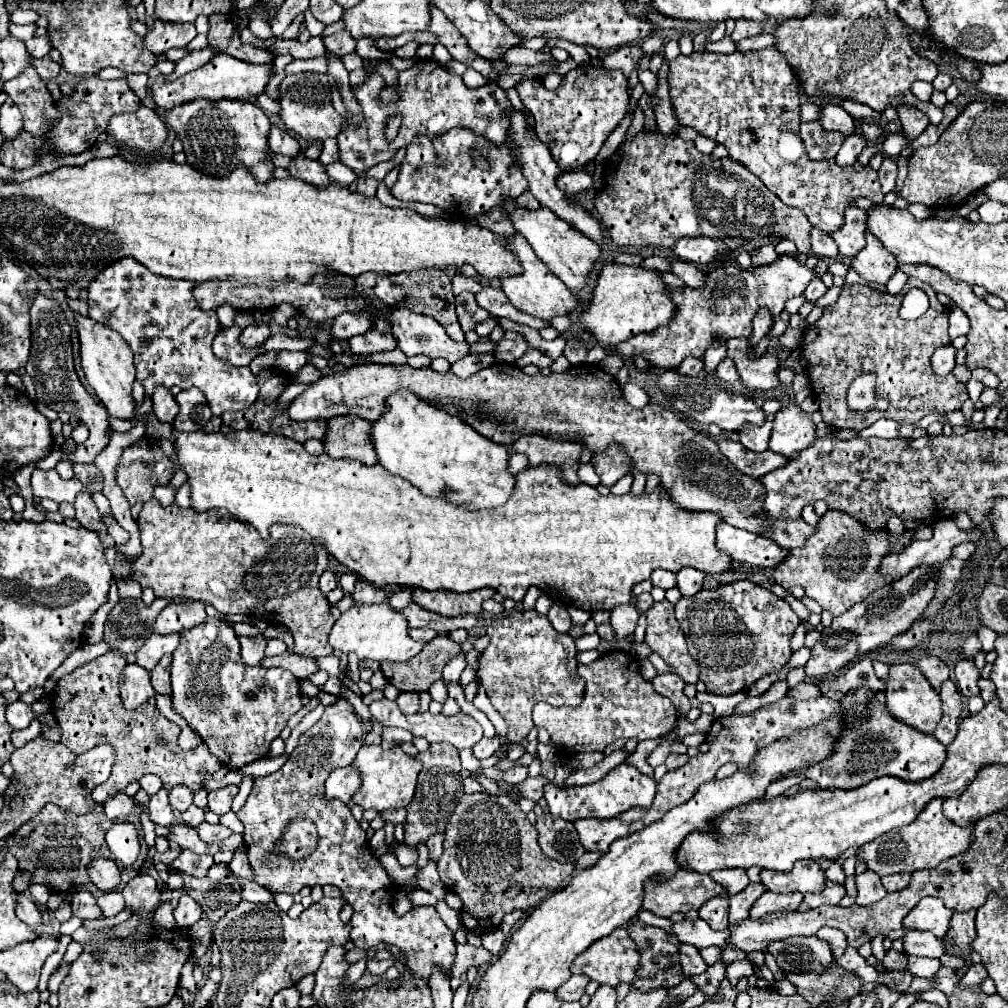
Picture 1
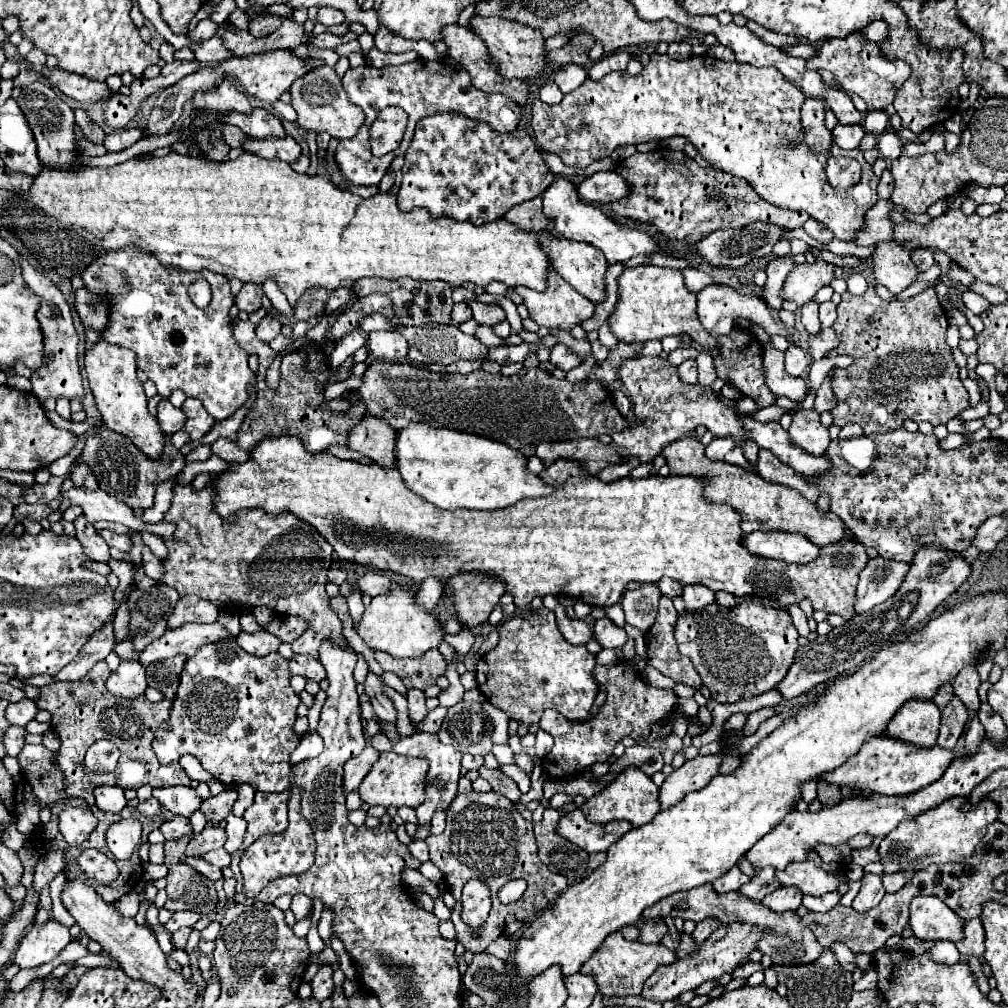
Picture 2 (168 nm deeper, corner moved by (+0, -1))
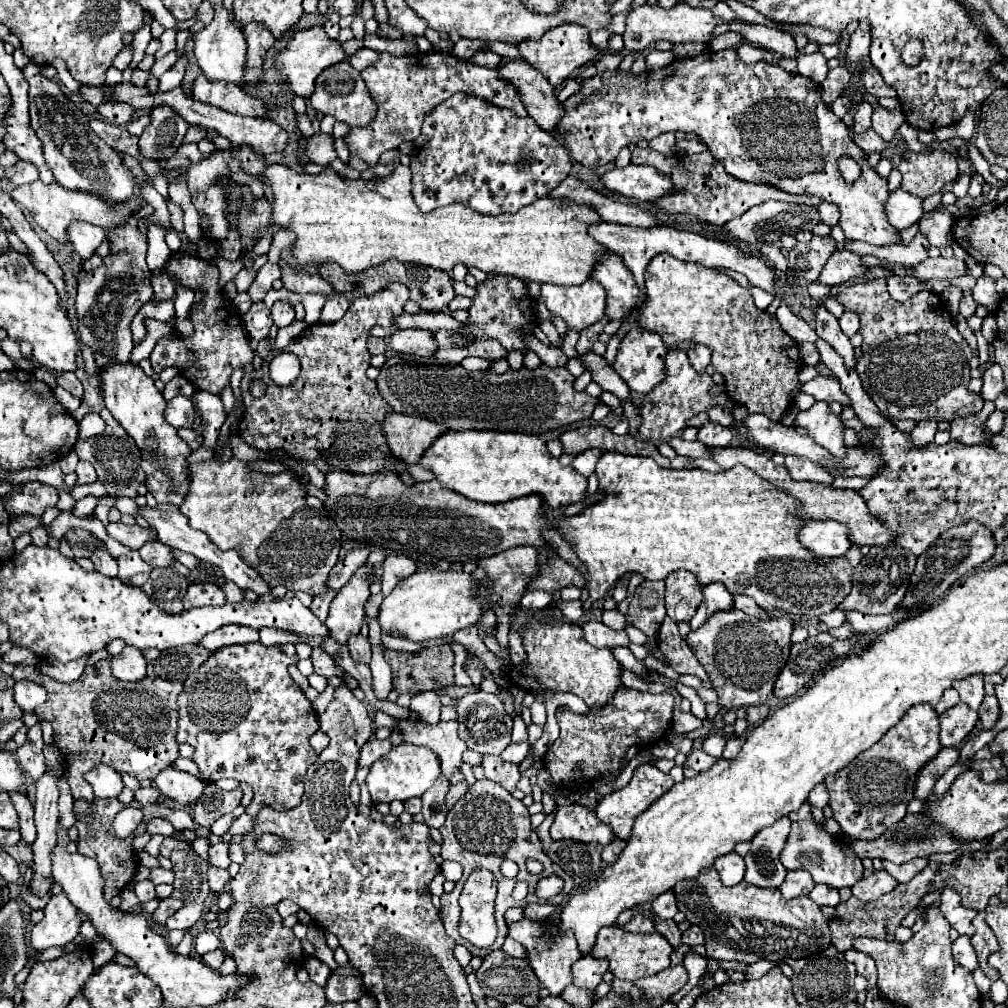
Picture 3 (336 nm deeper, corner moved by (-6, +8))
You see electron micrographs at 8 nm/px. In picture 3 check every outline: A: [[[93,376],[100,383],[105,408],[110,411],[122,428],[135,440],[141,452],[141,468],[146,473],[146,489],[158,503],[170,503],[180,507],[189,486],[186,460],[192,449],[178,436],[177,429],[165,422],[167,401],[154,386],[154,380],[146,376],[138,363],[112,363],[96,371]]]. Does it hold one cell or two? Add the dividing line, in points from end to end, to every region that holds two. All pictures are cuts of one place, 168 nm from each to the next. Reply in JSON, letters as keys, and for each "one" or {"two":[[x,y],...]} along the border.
{"A":"one"}

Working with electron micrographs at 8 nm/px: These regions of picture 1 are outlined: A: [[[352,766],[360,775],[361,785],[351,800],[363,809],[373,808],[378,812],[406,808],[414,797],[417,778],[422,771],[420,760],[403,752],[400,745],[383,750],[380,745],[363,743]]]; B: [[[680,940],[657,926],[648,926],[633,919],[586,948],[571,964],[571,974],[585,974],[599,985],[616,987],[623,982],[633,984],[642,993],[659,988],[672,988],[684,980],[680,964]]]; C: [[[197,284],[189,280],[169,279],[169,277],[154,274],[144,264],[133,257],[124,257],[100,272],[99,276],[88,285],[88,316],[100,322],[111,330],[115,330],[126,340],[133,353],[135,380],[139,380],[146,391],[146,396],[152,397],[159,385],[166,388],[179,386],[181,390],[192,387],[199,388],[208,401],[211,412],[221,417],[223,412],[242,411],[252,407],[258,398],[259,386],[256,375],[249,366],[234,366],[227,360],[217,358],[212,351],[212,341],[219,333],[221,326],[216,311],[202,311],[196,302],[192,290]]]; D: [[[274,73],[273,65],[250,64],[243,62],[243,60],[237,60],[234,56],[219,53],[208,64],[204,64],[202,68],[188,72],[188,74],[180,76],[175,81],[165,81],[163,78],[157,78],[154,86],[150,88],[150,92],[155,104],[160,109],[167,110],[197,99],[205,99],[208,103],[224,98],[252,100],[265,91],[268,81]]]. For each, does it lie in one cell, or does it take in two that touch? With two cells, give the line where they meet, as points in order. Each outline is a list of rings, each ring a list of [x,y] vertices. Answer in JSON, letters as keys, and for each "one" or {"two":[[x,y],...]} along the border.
{"A":"one","B":{"two":[[625,927],[639,954],[633,984]]},"C":"one","D":"one"}

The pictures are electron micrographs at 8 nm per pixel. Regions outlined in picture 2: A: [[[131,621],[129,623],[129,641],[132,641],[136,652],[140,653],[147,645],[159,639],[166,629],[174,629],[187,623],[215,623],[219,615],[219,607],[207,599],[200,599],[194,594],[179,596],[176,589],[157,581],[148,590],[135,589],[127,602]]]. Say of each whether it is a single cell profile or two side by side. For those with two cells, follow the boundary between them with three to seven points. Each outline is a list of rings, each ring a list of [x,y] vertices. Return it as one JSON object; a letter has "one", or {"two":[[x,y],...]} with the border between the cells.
{"A":{"two":[[179,596],[167,619],[169,627]]}}

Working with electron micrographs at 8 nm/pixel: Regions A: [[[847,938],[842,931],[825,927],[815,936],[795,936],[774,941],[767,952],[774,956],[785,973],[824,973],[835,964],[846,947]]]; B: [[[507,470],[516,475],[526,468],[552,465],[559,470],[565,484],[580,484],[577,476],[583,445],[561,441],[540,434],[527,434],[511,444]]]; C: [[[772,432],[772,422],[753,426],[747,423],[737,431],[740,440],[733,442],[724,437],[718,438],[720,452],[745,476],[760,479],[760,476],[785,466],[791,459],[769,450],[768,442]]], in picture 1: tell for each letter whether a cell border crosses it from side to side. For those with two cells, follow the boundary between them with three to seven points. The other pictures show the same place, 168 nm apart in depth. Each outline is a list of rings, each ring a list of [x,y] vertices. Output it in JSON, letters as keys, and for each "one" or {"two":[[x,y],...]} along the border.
{"A":{"two":[[815,936],[828,945],[835,958]]},"B":{"two":[[510,452],[523,453],[527,457],[529,466]]},"C":{"two":[[738,441],[751,451],[768,450]]}}

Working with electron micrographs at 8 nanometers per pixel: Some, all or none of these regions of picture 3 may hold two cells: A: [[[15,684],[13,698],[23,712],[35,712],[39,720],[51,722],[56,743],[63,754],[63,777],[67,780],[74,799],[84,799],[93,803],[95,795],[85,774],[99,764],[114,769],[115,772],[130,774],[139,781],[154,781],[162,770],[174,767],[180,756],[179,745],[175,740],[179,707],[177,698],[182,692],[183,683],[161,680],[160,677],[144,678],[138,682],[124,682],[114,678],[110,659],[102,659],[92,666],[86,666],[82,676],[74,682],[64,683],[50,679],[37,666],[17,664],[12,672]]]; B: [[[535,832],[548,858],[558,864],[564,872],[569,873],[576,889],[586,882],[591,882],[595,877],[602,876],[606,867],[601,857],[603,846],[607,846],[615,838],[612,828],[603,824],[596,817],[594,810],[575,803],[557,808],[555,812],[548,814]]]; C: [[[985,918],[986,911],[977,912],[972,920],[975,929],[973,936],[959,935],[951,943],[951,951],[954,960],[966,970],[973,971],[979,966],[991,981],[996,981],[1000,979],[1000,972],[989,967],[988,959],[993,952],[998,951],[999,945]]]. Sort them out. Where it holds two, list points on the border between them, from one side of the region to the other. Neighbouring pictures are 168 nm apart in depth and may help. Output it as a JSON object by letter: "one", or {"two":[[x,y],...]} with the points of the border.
{"A":{"two":[[15,682],[19,679],[27,679],[38,683],[44,688],[46,698],[35,711]]},"B":{"two":[[555,812],[548,830],[555,839],[569,837],[584,842],[595,842],[602,847]]},"C":{"two":[[970,937],[970,945],[976,954],[979,965]]}}

